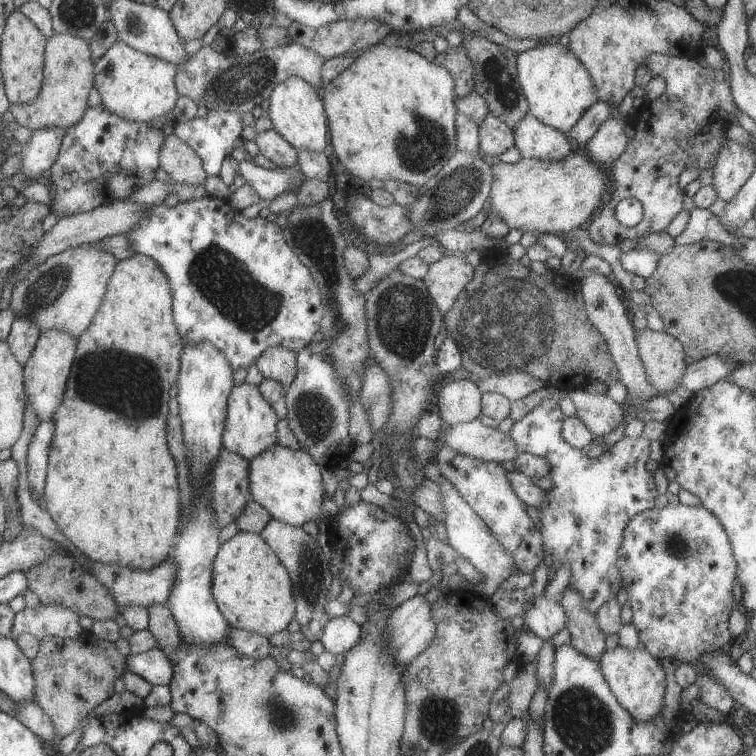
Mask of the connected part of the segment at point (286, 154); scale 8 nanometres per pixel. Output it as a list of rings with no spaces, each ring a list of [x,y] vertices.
[[[274,127],[258,133],[255,142],[259,147],[259,154],[277,166],[290,168],[298,165],[297,148],[294,148],[294,145],[290,144]]]

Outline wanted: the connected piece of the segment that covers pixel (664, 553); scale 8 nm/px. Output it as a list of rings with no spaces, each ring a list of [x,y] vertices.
[[[669,504],[665,508],[646,510],[636,514],[626,525],[622,548],[618,551],[618,570],[621,584],[628,593],[627,602],[632,606],[631,622],[638,628],[641,644],[660,661],[674,658],[681,663],[694,662],[714,650],[732,643],[734,636],[729,629],[729,616],[737,605],[732,590],[736,582],[737,562],[728,533],[717,516],[703,506]]]

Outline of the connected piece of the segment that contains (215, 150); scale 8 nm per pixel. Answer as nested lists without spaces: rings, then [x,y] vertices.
[[[209,110],[206,116],[201,118],[195,117],[192,120],[188,120],[188,122],[175,121],[173,134],[176,134],[180,140],[184,140],[200,156],[208,176],[218,176],[224,158],[231,155],[234,149],[234,142],[241,138],[244,127],[241,114]]]

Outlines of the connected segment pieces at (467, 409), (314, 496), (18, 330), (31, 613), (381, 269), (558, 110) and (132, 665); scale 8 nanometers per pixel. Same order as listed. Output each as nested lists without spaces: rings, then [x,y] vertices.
[[[468,379],[448,382],[436,397],[441,420],[449,426],[479,418],[482,395],[478,385]]]
[[[277,442],[272,448],[249,460],[251,498],[280,522],[292,526],[314,522],[322,516],[322,502],[327,497],[323,470],[322,462],[317,461],[311,452],[292,450]]]
[[[20,316],[12,323],[7,342],[20,364],[25,365],[34,352],[37,340],[41,334],[40,328],[28,320],[28,316]]]
[[[40,603],[37,607],[27,607],[14,615],[12,637],[32,634],[39,641],[45,636],[74,639],[80,636],[82,628],[80,614],[66,606],[52,606]]]
[[[429,236],[424,240],[417,240],[405,246],[402,250],[390,250],[383,255],[368,255],[370,266],[360,278],[354,278],[354,288],[362,294],[366,293],[374,284],[382,280],[382,276],[390,274],[404,260],[416,257],[418,252],[430,245],[438,246],[436,238]]]
[[[545,44],[528,49],[517,56],[517,72],[529,102],[529,112],[540,122],[564,133],[582,118],[592,104],[600,101],[590,72],[568,46]]]
[[[153,648],[140,654],[131,653],[127,657],[130,672],[142,676],[152,685],[169,685],[174,668],[172,661],[160,648]]]

